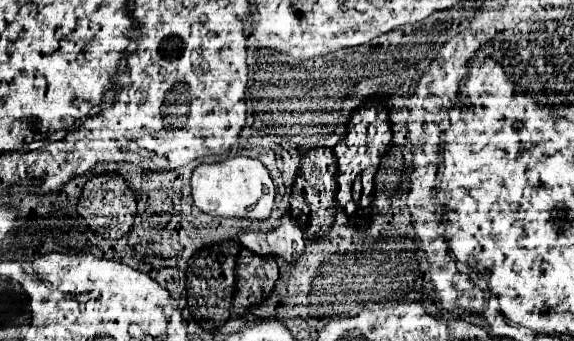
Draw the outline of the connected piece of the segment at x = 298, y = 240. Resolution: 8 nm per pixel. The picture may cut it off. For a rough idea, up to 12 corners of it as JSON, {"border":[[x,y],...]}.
{"border":[[287,214],[277,230],[243,232],[257,256],[295,262],[305,252],[303,230]]}

